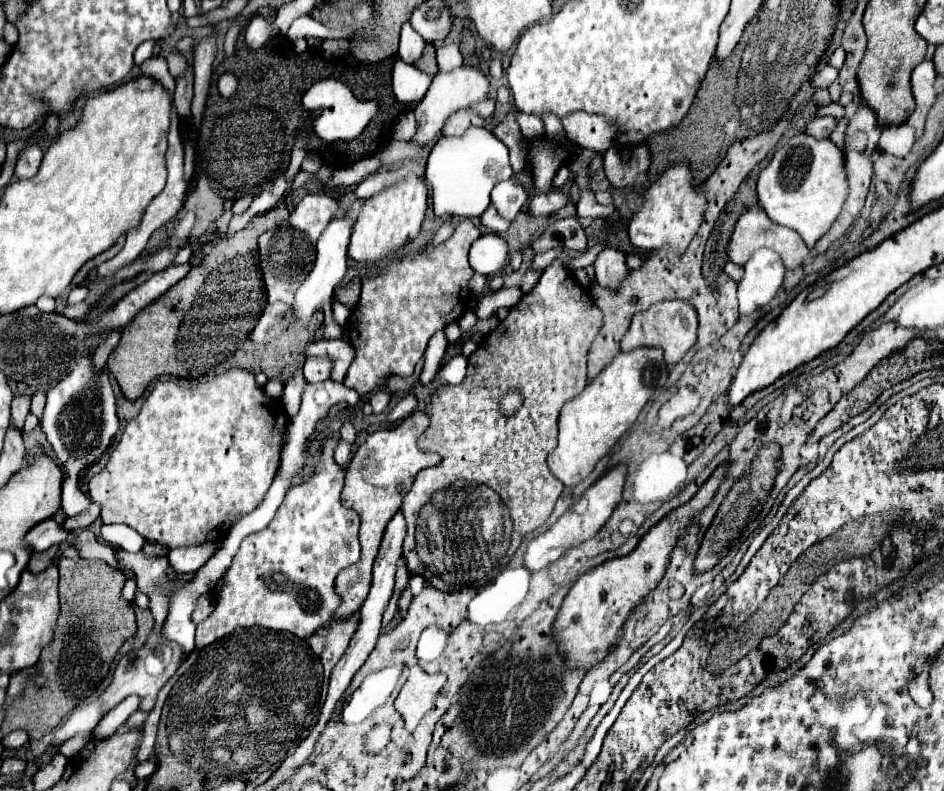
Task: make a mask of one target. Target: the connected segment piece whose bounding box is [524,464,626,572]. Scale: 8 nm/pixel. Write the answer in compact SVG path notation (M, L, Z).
M620 464L612 470L608 470L608 474L604 474L594 486L590 486L564 514L562 518L548 528L546 532L538 534L536 538L532 538L528 542L526 554L524 554L524 568L530 572L538 572L542 568L546 568L550 562L558 560L566 550L582 544L584 540L592 538L610 518L612 510L616 508L616 504L622 500L622 486L624 486L624 476L626 476L626 466Z

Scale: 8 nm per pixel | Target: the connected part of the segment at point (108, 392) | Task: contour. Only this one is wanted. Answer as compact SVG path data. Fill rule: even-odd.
M82 356L70 374L66 374L50 392L40 420L42 430L52 444L56 458L68 474L62 486L62 510L68 516L76 516L88 508L90 500L78 490L78 476L84 468L92 466L110 446L114 434L118 432L116 398L110 386L110 376L106 370L96 370L92 356Z

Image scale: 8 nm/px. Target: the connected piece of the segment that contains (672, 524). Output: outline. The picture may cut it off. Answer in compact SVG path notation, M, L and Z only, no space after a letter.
M724 466L716 468L706 484L698 490L698 494L688 504L676 508L664 520L660 520L628 556L608 560L578 578L574 588L564 598L554 628L558 636L558 650L566 656L570 666L590 668L608 654L608 648L618 640L628 614L652 588L656 588L656 584L664 576L670 552L676 546L678 536L684 532L690 520L710 504L720 480L724 478L724 472Z

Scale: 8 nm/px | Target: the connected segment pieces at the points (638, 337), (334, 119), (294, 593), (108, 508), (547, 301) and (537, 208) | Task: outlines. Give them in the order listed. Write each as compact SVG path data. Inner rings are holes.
M680 300L658 302L658 304L652 304L648 310L634 314L630 330L622 338L622 352L630 352L630 350L640 348L640 346L656 346L656 348L664 350L666 364L672 366L672 364L680 362L682 356L694 346L696 328L698 328L696 310L690 304L680 302Z
M322 80L322 82L316 82L314 86L310 86L306 90L306 94L302 96L302 106L306 108L308 116L312 118L314 132L326 142L354 140L356 136L362 134L362 130L366 128L370 118L376 114L376 102L374 100L360 102L352 94L352 90L340 80Z
M328 438L312 476L288 488L274 520L264 530L242 540L230 568L214 588L212 614L196 626L196 650L234 628L250 626L288 630L306 640L336 618L340 596L334 590L334 580L342 568L360 558L360 516L340 502L344 472L332 458L334 448L336 440Z
M232 368L194 388L184 388L170 380L156 382L140 414L126 424L122 440L104 470L90 478L90 500L102 506L100 518L104 524L126 524L148 542L160 542L168 548L224 538L240 516L250 514L264 500L280 466L284 430L286 414L282 402L268 398L248 370Z
M554 262L542 272L538 284L528 294L524 294L514 308L510 308L508 316L496 326L496 330L478 344L478 350L468 358L468 372L462 384L444 384L434 390L430 426L418 438L418 446L424 452L438 452L442 456L442 464L428 468L416 476L400 508L408 526L404 538L404 560L410 574L414 574L414 528L418 512L422 504L426 504L430 496L434 496L434 492L450 488L454 480L474 480L474 484L490 484L490 488L494 488L498 496L502 496L502 502L510 508L510 516L514 520L514 540L510 542L506 560L510 560L510 556L518 550L522 538L528 532L536 530L548 520L564 486L548 470L546 456L556 448L556 422L560 408L568 400L578 396L586 386L586 354L600 330L600 324L602 312L596 308L590 292L578 286L576 280L572 280L572 274L558 262ZM510 386L522 388L524 406L512 416L502 416L498 412L498 400Z
M550 190L550 192L538 192L530 198L528 212L532 216L550 216L558 212L568 202L568 196L562 190Z

